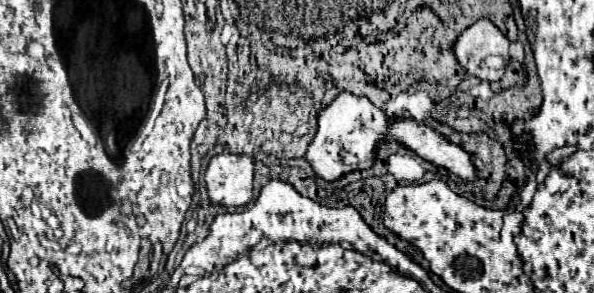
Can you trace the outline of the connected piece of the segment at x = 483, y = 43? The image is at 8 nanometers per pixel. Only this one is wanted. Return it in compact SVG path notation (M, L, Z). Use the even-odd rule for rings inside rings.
M479 19L457 39L455 55L469 75L499 81L509 63L509 39L489 19Z

